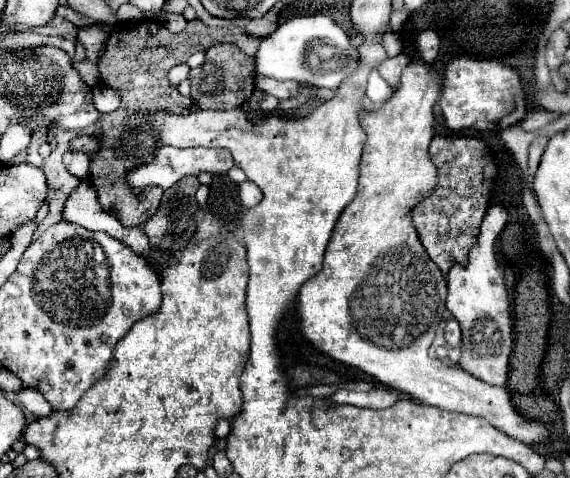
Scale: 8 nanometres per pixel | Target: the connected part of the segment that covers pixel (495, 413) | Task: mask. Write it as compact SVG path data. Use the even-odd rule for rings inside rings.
M414 58L410 60L410 64L404 68L402 72L402 82L400 86L396 88L396 92L376 110L364 110L360 114L360 124L366 132L366 142L364 142L364 150L362 150L362 160L360 160L360 180L358 180L358 192L356 192L356 198L342 210L336 226L334 226L334 232L332 232L332 238L328 242L328 248L326 248L326 254L324 254L324 266L322 270L316 274L316 278L310 278L302 288L300 288L300 296L298 296L298 318L300 318L300 326L302 326L302 332L306 334L306 338L312 342L314 348L318 348L320 352L324 352L326 356L342 362L342 364L348 364L348 366L354 366L354 368L360 368L362 372L370 374L372 378L376 378L378 382L394 388L394 390L400 390L400 392L406 392L410 394L412 398L420 400L422 404L428 404L428 406L438 406L438 408L444 408L444 410L452 410L452 412L460 412L460 414L470 414L470 416L482 416L486 418L488 422L492 422L492 426L496 426L498 430L502 430L504 434L532 446L532 444L546 444L548 442L548 436L550 436L550 430L538 422L538 420L528 420L524 418L516 406L512 404L510 400L510 394L508 394L508 388L506 386L492 386L492 384L486 384L478 378L474 378L472 374L468 374L466 370L462 368L452 368L444 362L436 362L428 356L428 348L434 340L434 334L436 334L436 328L438 324L446 318L446 282L444 282L444 274L440 272L440 268L428 258L420 238L418 238L418 232L412 224L412 208L422 202L424 198L428 198L434 188L436 188L437 168L432 164L429 154L430 142L434 136L434 112L433 107L436 106L438 98L440 98L440 92L442 92L442 74L440 70L432 68L430 64L424 64L422 60Z

